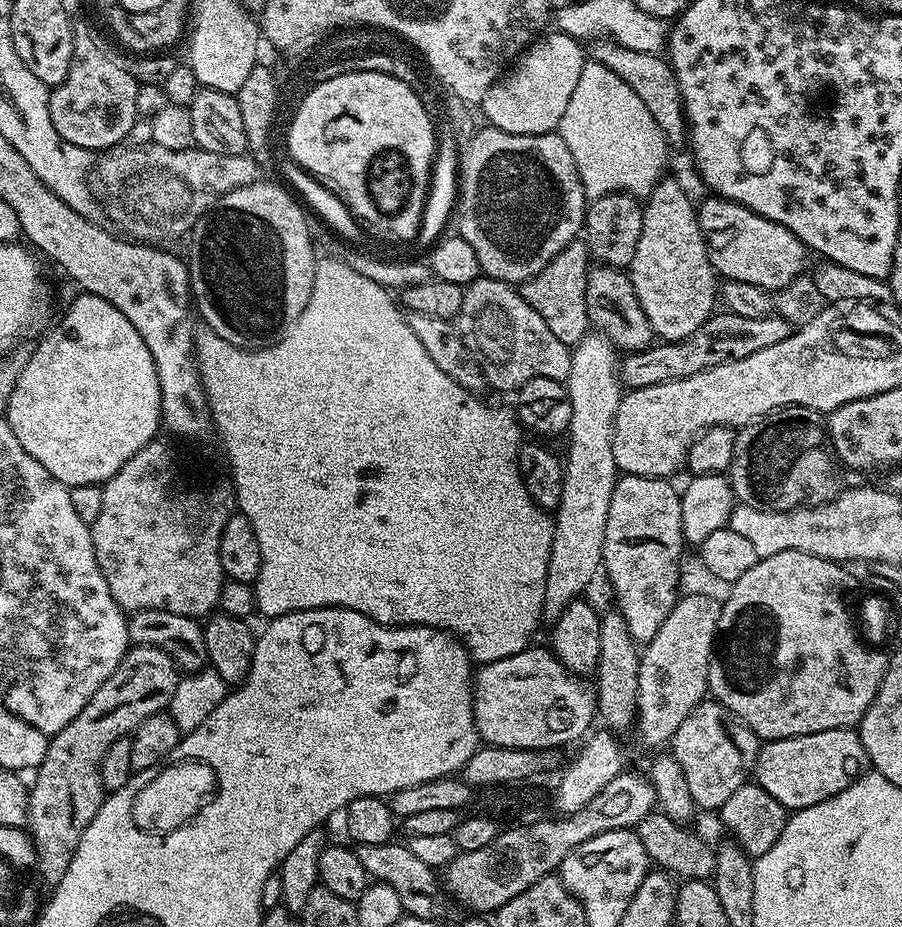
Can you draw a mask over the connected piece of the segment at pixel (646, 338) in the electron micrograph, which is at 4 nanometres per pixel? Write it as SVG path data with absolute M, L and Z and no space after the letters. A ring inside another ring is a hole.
M602 263L589 267L586 278L586 314L589 325L597 333L607 336L617 349L639 350L653 343L652 327L638 302L638 294L634 294L631 275L625 269L611 268Z

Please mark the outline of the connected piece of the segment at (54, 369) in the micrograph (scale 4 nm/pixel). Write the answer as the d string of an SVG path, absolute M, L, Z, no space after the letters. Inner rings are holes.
M81 291L79 295L80 297L65 310L64 317L41 338L40 345L35 345L32 348L32 356L26 362L26 366L14 386L14 394L10 394L6 413L10 430L14 430L14 438L18 438L18 442L22 442L22 450L26 450L26 454L30 454L30 458L42 462L42 466L46 466L46 470L50 470L50 474L54 474L54 478L58 478L58 482L68 485L69 488L87 484L103 485L104 481L109 480L114 474L118 474L120 467L134 454L138 454L138 450L142 450L142 446L157 439L159 432L156 431L161 431L162 428L160 383L154 366L154 358L150 354L150 350L146 350L146 342L142 342L142 334L138 334L138 330L134 330L134 326L130 326L130 318L126 318L126 314L122 314L122 310L118 310L118 306L110 306L110 302L106 302L106 298L98 298L86 291Z

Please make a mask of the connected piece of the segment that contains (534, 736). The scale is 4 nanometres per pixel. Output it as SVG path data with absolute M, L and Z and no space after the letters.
M535 646L523 648L513 656L479 665L472 677L472 709L477 737L485 745L537 750L558 748L562 744L575 745L593 727L592 719L595 721L598 716L593 681L565 668L547 647Z

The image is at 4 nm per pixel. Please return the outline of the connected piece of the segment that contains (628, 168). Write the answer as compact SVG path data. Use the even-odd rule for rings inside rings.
M592 60L585 63L578 85L574 86L574 93L570 94L570 102L560 119L558 134L566 142L566 146L570 146L570 154L574 154L578 178L582 178L584 194L589 201L611 192L626 192L629 196L647 198L657 180L665 175L664 163L668 160L670 147L658 123L634 90L599 62Z

